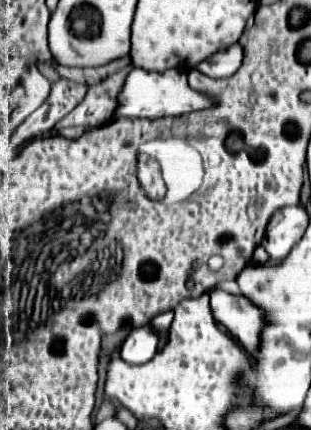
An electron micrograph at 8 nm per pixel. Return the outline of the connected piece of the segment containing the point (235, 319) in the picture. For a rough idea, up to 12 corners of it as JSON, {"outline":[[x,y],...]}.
{"outline":[[210,295],[210,309],[234,339],[256,351],[262,313],[244,295]]}

